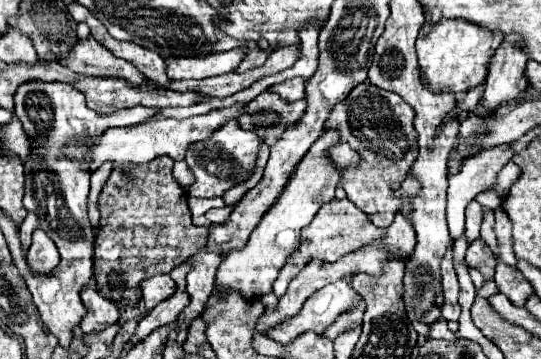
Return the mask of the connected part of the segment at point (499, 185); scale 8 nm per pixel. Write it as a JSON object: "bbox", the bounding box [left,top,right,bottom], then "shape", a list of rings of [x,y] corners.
{"bbox":[485,161,521,197],"shape":[[[509,161],[509,163],[497,173],[495,183],[493,183],[489,189],[485,189],[485,191],[495,191],[499,197],[507,197],[507,195],[509,195],[509,187],[513,187],[513,183],[515,183],[519,177],[521,177],[521,169],[519,169],[513,161]]]}

